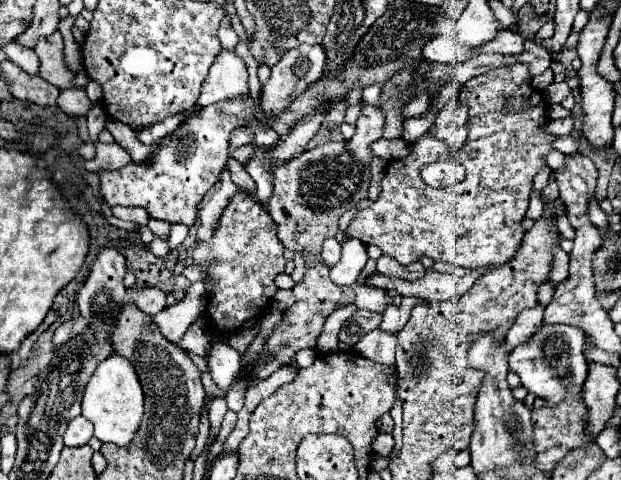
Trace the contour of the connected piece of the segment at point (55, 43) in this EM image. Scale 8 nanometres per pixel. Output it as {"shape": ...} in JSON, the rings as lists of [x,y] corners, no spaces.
{"shape":[[[60,33],[40,37],[34,51],[42,63],[40,77],[44,77],[46,81],[50,81],[52,85],[56,85],[60,89],[76,87],[76,83],[74,83],[76,73],[70,71],[70,67],[64,61],[64,39]]]}

